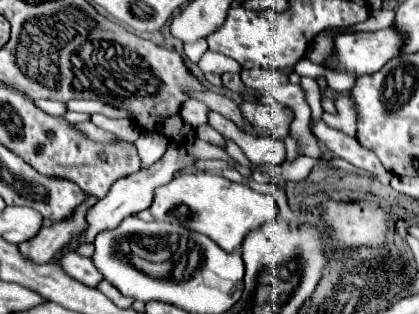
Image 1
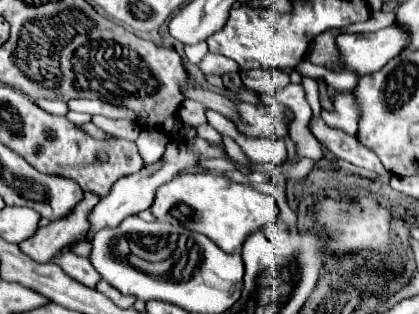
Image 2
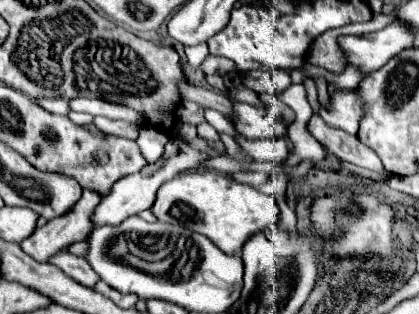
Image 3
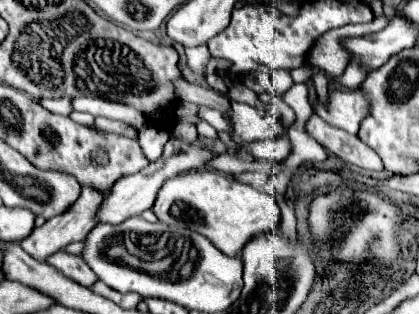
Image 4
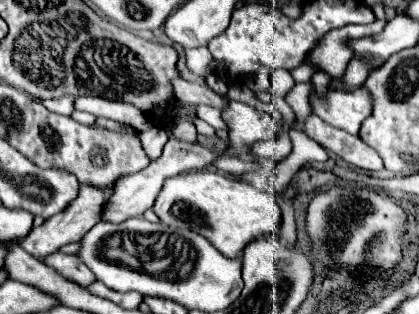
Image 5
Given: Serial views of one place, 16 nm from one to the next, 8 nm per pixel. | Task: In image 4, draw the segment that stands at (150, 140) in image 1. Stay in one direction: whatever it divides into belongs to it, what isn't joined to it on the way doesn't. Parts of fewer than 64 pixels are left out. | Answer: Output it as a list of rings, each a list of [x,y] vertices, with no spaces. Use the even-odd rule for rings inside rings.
[[[152,126],[152,128],[148,128],[148,130],[142,130],[142,132],[138,134],[140,146],[142,146],[144,154],[148,154],[148,156],[146,156],[148,160],[160,158],[160,152],[162,152],[164,144],[168,142],[168,138],[170,138],[168,132],[162,130],[162,128],[156,128],[156,126]]]

